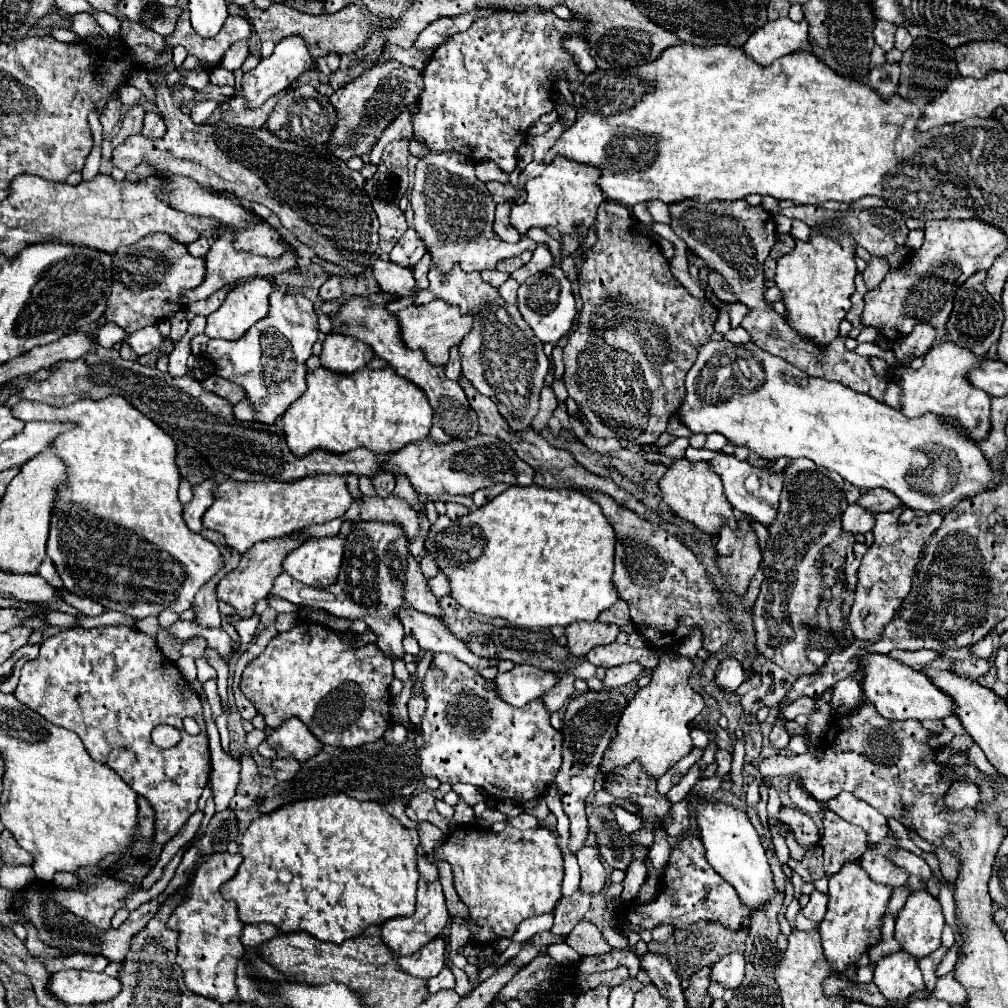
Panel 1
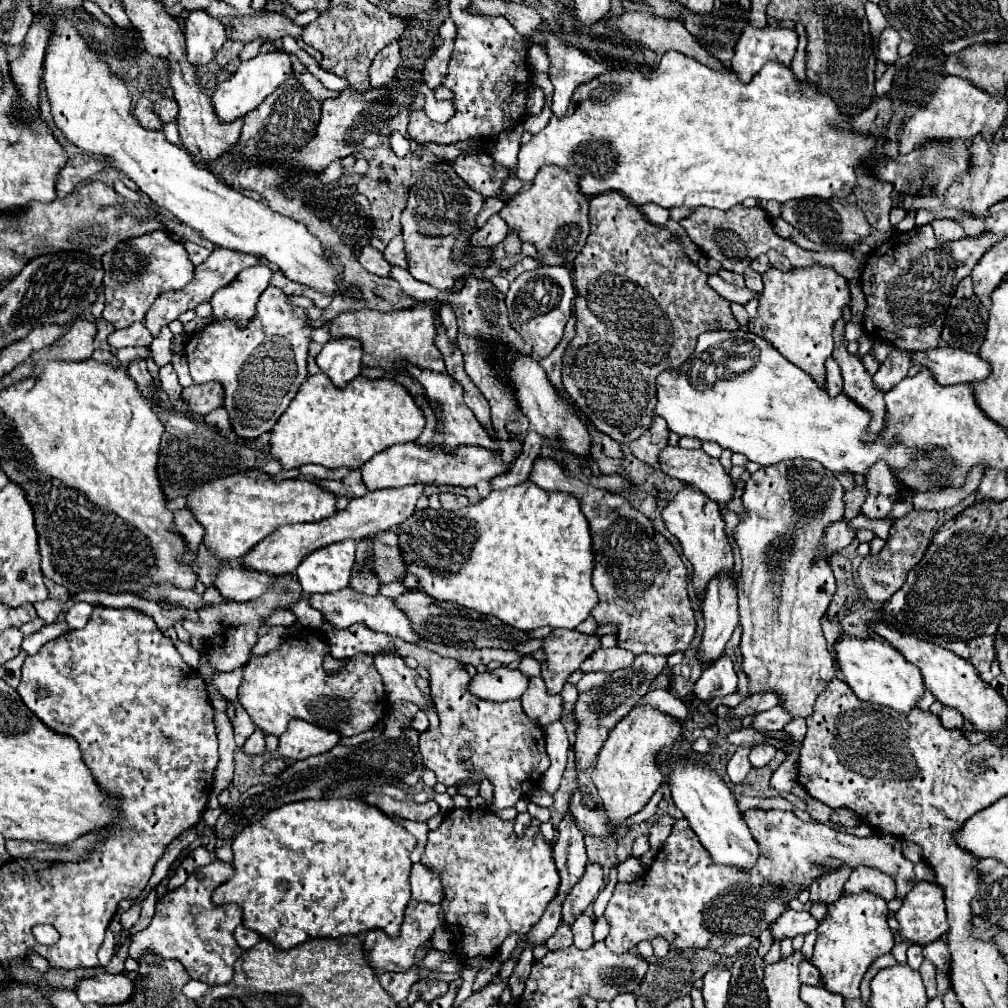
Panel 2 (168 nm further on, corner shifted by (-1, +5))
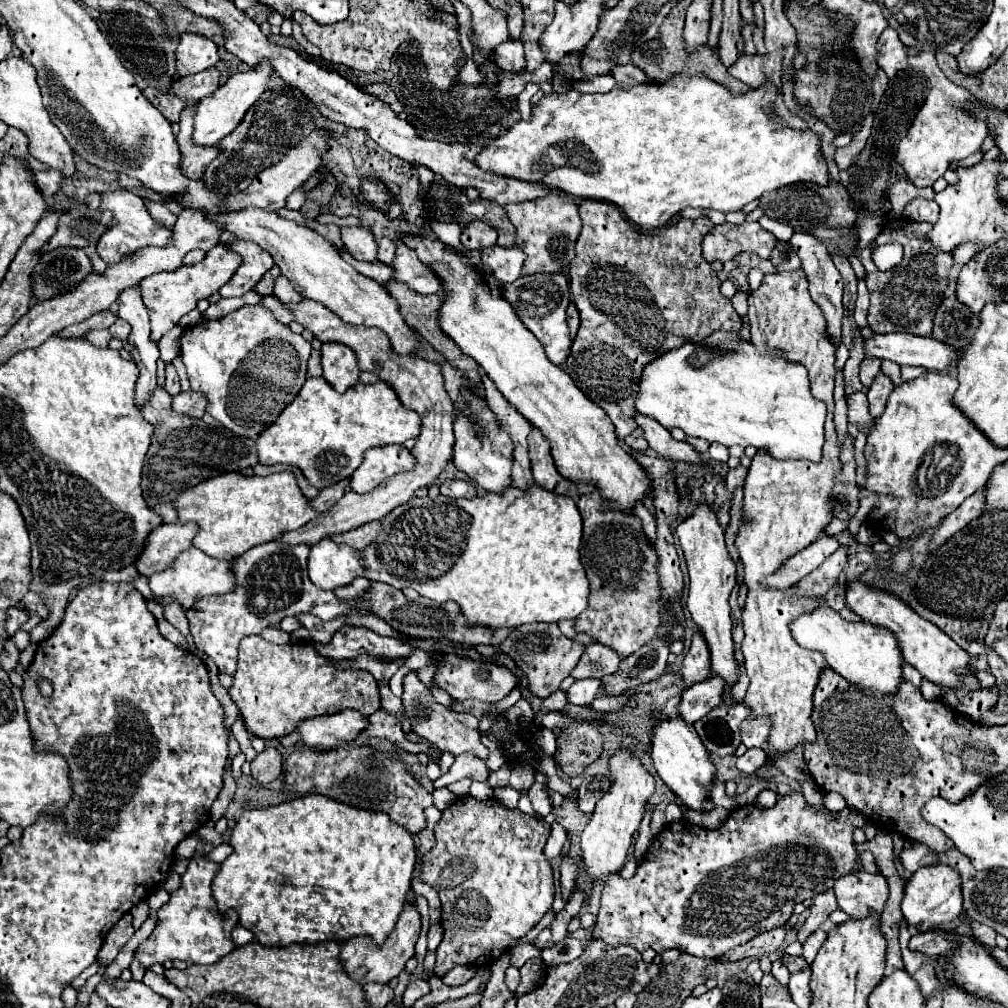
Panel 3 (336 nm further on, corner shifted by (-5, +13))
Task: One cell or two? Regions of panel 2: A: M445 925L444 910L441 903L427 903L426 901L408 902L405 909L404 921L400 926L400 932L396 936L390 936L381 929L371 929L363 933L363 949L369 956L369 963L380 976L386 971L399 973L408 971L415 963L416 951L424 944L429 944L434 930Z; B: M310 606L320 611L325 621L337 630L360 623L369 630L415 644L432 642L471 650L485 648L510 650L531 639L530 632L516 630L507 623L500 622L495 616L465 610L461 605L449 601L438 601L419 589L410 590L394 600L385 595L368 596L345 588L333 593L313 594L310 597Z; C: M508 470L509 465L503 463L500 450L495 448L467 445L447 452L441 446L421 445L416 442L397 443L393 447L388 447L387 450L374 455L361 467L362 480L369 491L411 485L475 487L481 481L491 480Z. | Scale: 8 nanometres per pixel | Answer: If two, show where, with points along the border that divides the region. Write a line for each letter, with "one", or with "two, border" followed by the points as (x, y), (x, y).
A: one
B: two, border (395, 600), (395, 604), (408, 617), (413, 627), (429, 641)
C: one

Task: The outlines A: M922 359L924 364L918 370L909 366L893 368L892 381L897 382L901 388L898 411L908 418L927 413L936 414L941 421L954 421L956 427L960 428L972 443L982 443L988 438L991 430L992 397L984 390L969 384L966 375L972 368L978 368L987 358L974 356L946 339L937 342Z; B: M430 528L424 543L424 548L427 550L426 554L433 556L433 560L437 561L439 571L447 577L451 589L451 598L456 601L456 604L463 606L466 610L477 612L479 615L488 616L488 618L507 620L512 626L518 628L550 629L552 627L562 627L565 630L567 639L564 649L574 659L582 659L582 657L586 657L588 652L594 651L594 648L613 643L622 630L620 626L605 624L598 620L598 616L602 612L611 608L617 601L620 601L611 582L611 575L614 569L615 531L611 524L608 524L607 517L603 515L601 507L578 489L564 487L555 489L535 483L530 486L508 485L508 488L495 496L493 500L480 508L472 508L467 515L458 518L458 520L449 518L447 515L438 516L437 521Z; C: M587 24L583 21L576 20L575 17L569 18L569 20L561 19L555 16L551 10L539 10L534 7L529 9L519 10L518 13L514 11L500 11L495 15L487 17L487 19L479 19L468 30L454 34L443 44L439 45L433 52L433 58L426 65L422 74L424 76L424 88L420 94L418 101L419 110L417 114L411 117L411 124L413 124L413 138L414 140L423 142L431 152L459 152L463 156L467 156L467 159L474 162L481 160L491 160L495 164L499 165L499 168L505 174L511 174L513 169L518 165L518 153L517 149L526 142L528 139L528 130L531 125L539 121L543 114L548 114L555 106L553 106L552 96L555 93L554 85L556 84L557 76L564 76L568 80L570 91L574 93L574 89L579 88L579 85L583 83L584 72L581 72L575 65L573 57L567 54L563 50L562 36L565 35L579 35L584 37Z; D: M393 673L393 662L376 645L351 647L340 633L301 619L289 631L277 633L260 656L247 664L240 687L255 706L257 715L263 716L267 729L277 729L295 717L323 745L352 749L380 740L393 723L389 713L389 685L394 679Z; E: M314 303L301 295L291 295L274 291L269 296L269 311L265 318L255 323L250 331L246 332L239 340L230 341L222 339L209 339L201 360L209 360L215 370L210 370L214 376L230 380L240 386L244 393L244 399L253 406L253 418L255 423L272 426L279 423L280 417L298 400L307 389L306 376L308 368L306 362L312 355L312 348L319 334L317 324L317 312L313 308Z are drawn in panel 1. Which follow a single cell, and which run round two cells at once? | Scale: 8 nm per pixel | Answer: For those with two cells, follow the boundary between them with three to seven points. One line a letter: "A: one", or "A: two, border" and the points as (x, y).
A: one
B: two, border (597, 619), (592, 621), (575, 621), (564, 629)
C: one
D: one
E: one

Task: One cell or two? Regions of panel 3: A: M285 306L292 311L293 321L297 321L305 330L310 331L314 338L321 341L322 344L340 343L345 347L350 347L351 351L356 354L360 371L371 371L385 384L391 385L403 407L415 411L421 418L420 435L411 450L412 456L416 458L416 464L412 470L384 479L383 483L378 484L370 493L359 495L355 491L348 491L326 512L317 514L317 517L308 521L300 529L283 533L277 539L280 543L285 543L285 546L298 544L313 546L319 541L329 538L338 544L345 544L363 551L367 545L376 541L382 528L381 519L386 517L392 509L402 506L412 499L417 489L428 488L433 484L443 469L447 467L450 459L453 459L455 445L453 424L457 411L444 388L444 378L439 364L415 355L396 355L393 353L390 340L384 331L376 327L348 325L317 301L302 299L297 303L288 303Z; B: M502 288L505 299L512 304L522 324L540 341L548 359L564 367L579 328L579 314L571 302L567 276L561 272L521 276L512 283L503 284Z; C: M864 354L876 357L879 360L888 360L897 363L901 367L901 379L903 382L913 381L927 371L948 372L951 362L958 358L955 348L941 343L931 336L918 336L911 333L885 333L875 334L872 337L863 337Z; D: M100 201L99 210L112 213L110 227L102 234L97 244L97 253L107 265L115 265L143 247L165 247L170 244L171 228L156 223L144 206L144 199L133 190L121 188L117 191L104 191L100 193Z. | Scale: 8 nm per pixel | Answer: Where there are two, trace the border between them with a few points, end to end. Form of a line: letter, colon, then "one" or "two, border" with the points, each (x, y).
A: two, border (379, 522), (369, 521), (344, 532), (334, 533), (329, 538)
B: two, border (570, 301), (565, 308), (565, 320), (572, 338)
C: two, border (901, 368), (904, 365), (911, 365), (923, 366), (927, 370)
D: one

